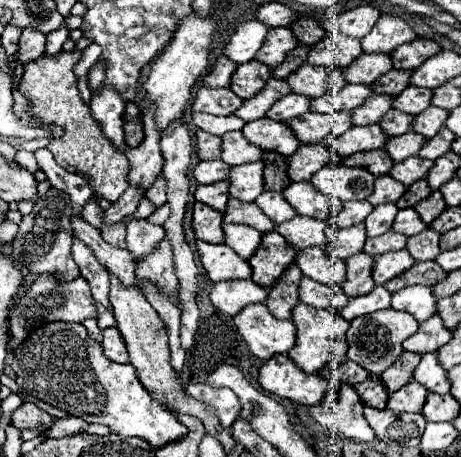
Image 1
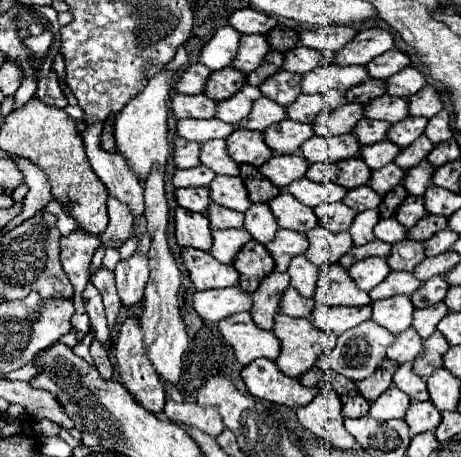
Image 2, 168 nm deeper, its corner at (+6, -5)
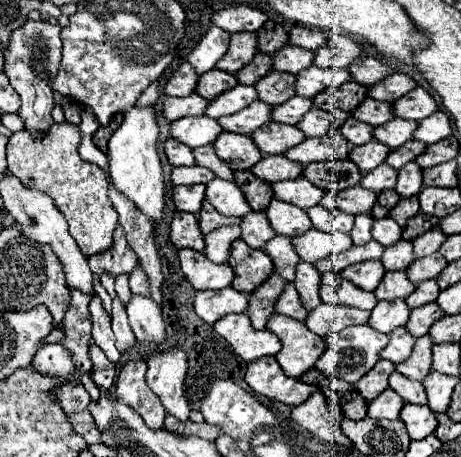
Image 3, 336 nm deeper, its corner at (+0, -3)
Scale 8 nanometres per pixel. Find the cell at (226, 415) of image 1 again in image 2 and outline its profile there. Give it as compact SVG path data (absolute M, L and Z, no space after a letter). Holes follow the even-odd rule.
M166 401L164 417L168 417L174 423L186 423L198 427L212 437L224 431L224 423L220 419L218 407L202 407L196 401L182 401L182 403Z

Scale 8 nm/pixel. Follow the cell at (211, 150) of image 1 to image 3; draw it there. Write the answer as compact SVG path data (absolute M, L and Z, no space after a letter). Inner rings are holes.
M166 139L164 153L166 153L166 157L168 157L168 161L170 161L172 167L178 167L178 165L194 165L192 149L180 145L176 139Z

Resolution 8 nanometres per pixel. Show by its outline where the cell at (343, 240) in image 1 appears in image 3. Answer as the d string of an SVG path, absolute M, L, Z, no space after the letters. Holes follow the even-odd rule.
M310 229L304 235L292 239L296 253L306 263L316 263L324 257L348 251L352 247L352 239L346 233L320 233L318 229Z

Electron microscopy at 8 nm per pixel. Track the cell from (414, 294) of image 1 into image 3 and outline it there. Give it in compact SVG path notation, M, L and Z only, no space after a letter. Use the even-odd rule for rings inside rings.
M404 299L394 301L378 301L378 305L372 309L372 315L368 319L368 325L380 333L392 333L392 329L406 325L410 317L410 309Z

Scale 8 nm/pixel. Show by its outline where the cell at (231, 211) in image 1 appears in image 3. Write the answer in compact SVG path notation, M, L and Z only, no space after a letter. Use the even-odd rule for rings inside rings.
M208 201L202 203L202 209L198 213L198 225L204 235L222 227L222 225L238 225L238 223L240 223L238 217L224 217L224 215L216 213L216 209L212 209L212 205Z

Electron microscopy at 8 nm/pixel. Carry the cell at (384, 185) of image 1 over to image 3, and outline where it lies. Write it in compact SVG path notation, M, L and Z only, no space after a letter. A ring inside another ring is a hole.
M360 185L344 189L344 191L336 191L330 193L326 191L320 205L324 205L326 209L338 209L350 215L360 215L360 213L368 213L368 209L372 209L372 205L376 203L376 195Z

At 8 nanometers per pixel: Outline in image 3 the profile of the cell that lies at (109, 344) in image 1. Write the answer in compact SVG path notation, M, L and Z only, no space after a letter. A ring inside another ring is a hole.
M90 345L90 361L92 361L92 381L98 385L100 391L110 391L114 387L114 379L116 379L116 367L108 361L108 357L104 357L104 353L100 353L100 349L96 349L96 345Z

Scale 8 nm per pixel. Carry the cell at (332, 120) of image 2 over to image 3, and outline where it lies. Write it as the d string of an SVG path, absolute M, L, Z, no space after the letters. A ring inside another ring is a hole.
M314 107L300 119L300 123L296 127L306 137L322 137L322 135L328 135L330 129L338 129L340 121L336 121L328 111Z

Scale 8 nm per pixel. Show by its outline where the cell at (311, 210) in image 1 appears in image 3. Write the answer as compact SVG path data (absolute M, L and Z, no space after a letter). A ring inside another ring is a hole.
M272 199L266 209L266 217L278 235L296 237L312 229L312 221L308 221L306 211L296 205L288 205L286 201Z

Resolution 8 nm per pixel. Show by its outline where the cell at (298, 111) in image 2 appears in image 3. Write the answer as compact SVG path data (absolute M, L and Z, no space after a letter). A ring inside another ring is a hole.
M290 97L286 103L276 105L272 109L272 121L276 123L286 123L286 125L296 125L300 121L300 117L304 113L308 113L312 109L312 101L304 99L304 97Z

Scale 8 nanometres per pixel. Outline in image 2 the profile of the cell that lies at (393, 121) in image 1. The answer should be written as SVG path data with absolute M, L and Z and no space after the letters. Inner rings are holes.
M362 119L358 127L354 127L354 135L358 135L358 141L362 145L374 145L386 139L386 133L390 129L388 121L374 121L374 119Z

